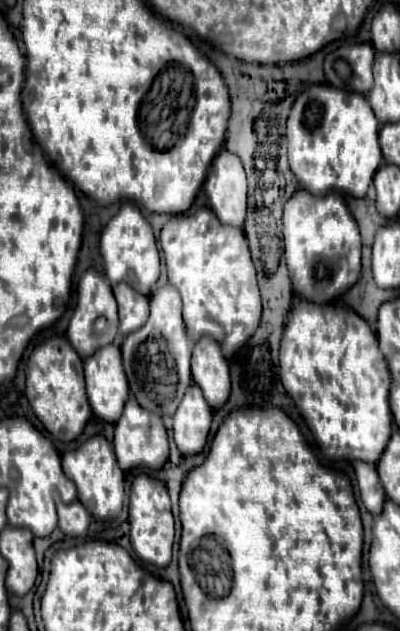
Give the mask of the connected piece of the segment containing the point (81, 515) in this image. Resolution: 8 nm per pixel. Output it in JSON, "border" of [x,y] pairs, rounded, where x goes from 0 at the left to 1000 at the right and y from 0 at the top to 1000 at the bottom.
{"border":[[[183,794],[173,800],[148,800],[143,816],[148,816],[148,838],[168,851],[203,851],[218,845],[228,823],[223,823],[218,807],[208,807],[198,794]]]}

